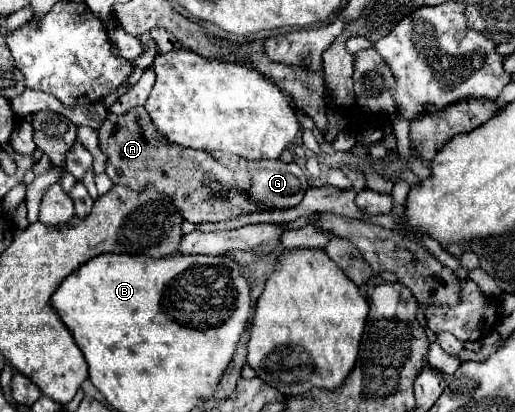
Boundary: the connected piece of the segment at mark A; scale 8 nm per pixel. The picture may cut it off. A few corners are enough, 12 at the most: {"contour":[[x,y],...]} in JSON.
{"contour":[[143,107],[99,127],[105,173],[151,183],[195,225],[271,211],[211,153],[157,133]]}

